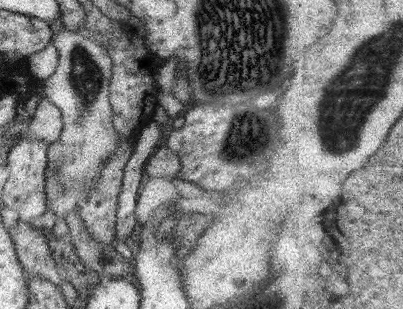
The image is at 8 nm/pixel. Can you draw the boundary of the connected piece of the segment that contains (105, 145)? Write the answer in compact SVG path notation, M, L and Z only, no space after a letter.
M63 29L53 33L53 47L58 53L58 64L55 71L42 83L42 95L45 100L59 109L62 121L62 131L59 138L48 144L46 149L46 166L44 171L44 204L53 212L56 219L64 219L70 211L77 210L92 189L94 179L99 176L100 165L108 162L108 157L120 145L119 137L113 129L111 107L109 107L109 84L112 74L112 61L108 53L88 38L83 38L77 32Z

